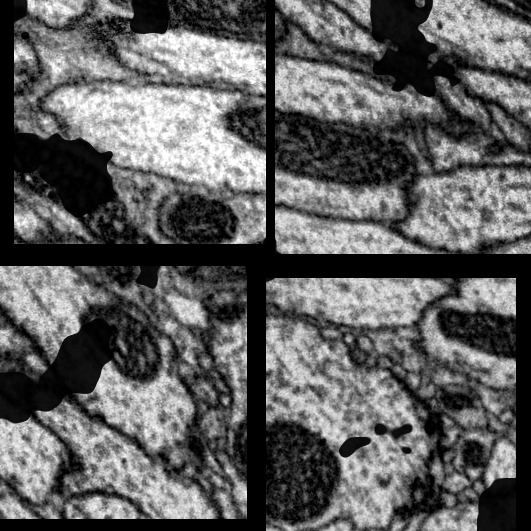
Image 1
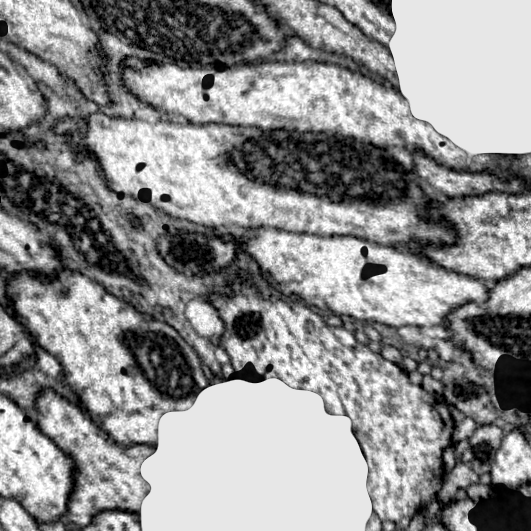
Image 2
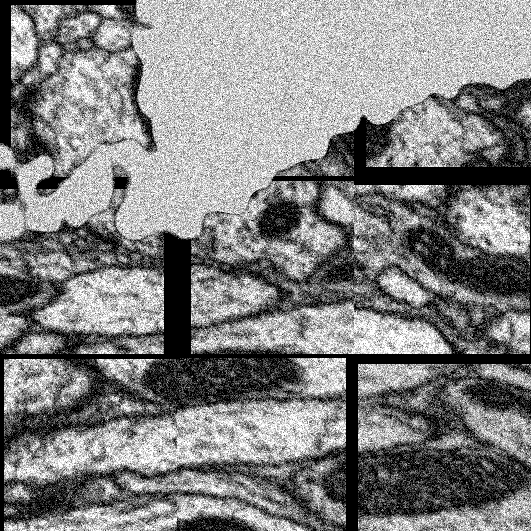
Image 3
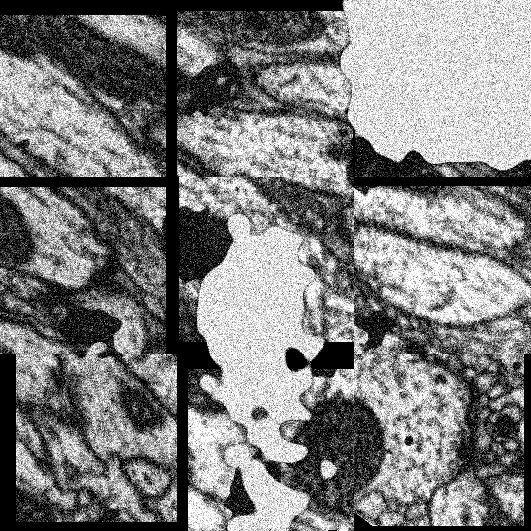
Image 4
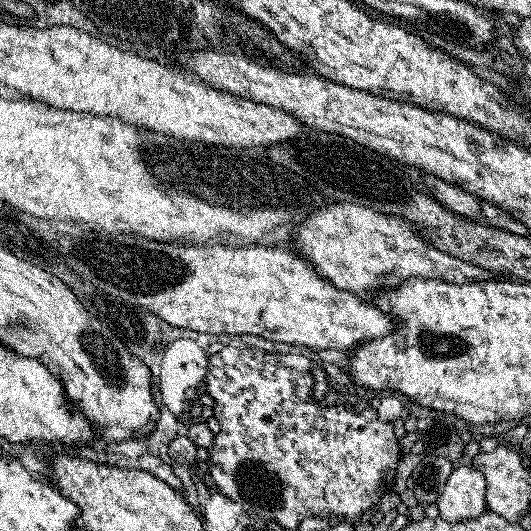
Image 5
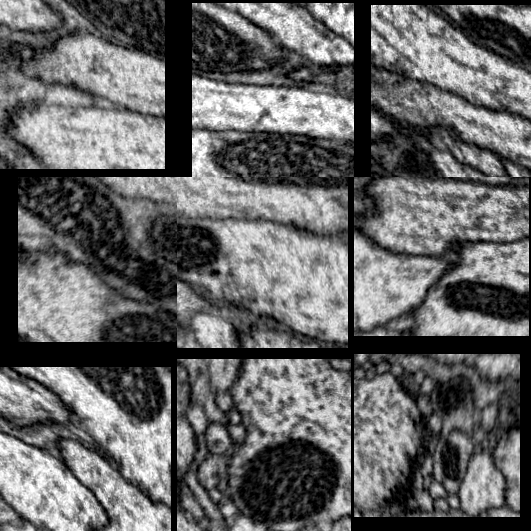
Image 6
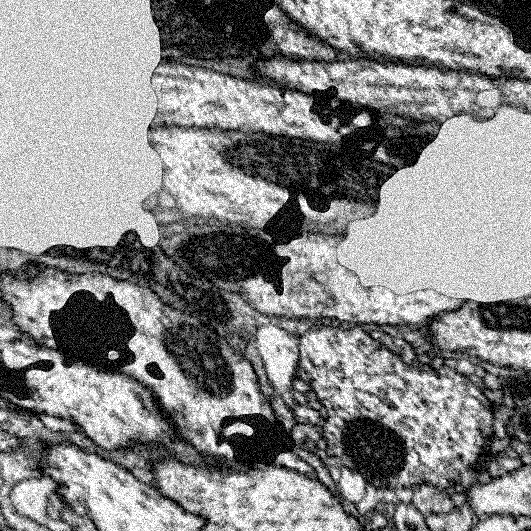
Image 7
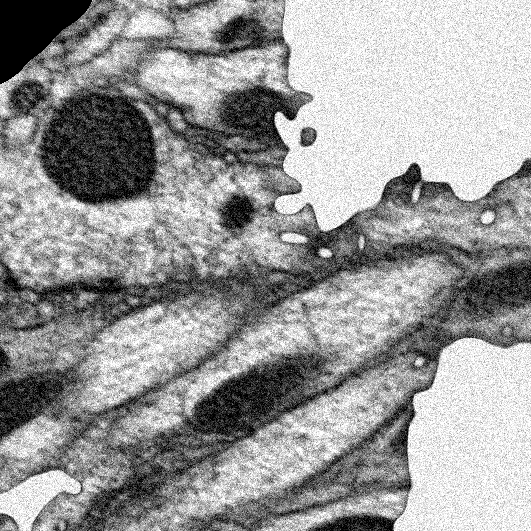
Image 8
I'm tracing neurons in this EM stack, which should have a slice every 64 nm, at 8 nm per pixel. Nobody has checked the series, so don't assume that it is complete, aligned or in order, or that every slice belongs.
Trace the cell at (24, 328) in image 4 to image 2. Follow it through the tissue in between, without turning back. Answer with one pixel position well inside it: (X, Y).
(111, 478)

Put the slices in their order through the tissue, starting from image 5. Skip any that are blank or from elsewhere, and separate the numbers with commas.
5, 7, 6, 1, 2, 3, 8, 4

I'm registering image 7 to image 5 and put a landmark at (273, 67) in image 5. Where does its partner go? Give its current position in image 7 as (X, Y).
(316, 58)

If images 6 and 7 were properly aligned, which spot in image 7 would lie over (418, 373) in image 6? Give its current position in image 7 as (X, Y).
(477, 368)

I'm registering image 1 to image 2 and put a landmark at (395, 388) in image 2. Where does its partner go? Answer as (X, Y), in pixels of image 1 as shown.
(384, 397)

